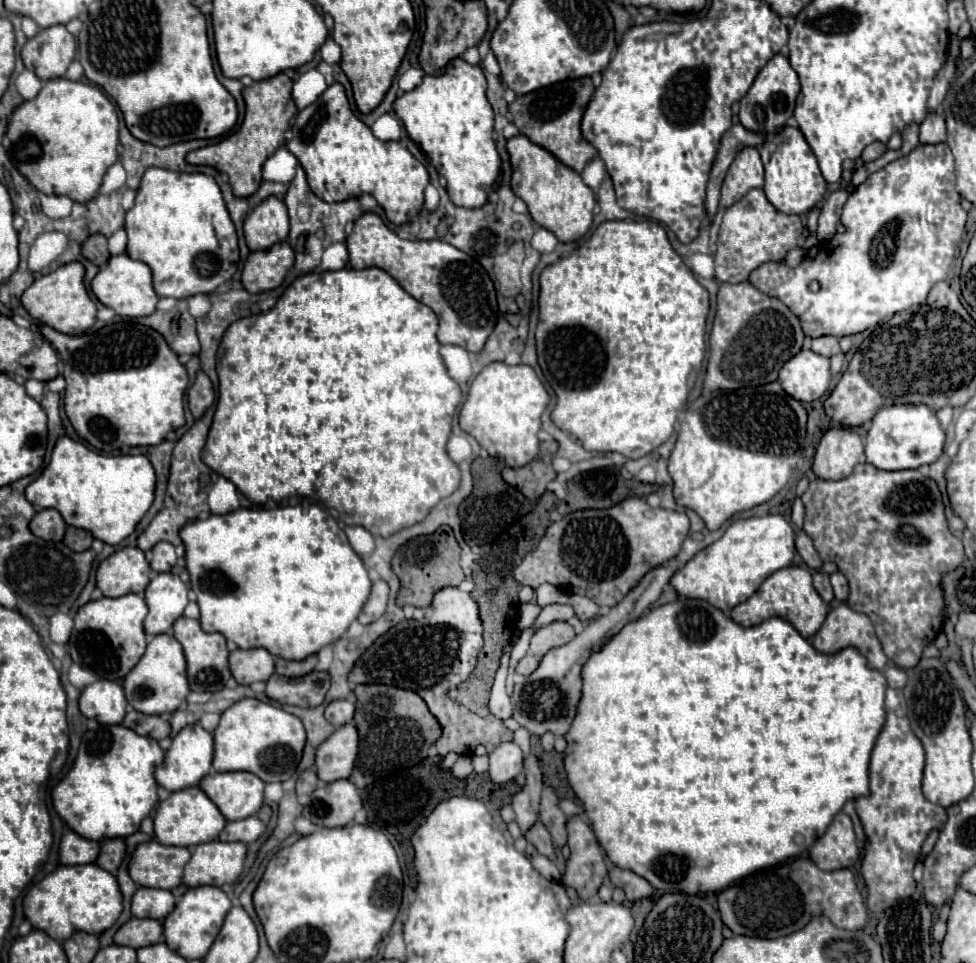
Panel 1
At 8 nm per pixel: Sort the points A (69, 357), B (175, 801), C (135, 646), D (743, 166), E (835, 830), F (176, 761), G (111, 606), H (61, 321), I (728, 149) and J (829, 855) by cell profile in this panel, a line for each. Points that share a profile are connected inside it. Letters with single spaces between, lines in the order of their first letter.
A
B
C G
D
E J
F
H
I

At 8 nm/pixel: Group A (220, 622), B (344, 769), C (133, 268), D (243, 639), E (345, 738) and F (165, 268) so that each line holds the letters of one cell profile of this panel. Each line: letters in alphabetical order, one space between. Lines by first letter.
A D
B E
C
F

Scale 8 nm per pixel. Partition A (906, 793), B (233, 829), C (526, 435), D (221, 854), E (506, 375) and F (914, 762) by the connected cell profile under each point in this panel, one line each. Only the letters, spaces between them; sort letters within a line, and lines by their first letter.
A F
B
C E
D

